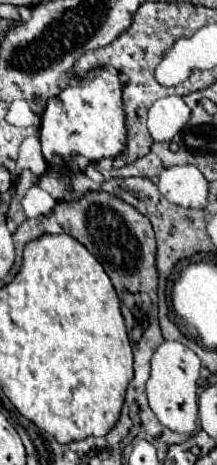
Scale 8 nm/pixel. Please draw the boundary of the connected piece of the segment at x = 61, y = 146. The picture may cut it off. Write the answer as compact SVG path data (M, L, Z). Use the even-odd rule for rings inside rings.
M95 69L87 73L77 85L63 89L57 97L47 101L47 107L41 115L39 141L45 161L59 157L63 163L81 155L87 163L97 163L105 157L115 157L123 153L127 131L125 131L125 113L121 105L123 85L117 75L107 69Z

